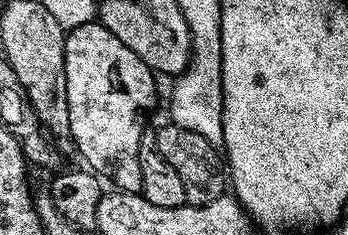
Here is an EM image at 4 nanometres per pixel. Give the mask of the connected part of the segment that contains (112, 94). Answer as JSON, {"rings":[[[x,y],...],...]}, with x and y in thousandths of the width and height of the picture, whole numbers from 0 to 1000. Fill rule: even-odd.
{"rings":[[[261,81],[261,89],[239,85],[221,115],[190,140],[190,179],[184,183],[184,319],[190,323],[190,349],[195,353],[195,506],[201,511],[201,562],[198,579],[213,583],[213,617],[224,630],[224,651],[250,685],[244,698],[256,706],[261,723],[284,757],[319,770],[330,809],[353,821],[405,821],[408,766],[402,762],[402,609],[408,604],[411,566],[422,562],[425,532],[420,532],[420,494],[431,481],[431,460],[443,447],[443,409],[451,404],[454,379],[443,366],[443,340],[448,340],[448,315],[443,298],[422,285],[414,268],[414,251],[402,251],[402,234],[391,234],[379,217],[368,217],[368,200],[356,200],[356,183],[345,183],[345,166],[333,166],[333,149],[322,149],[322,132],[310,132],[279,85]]]}

